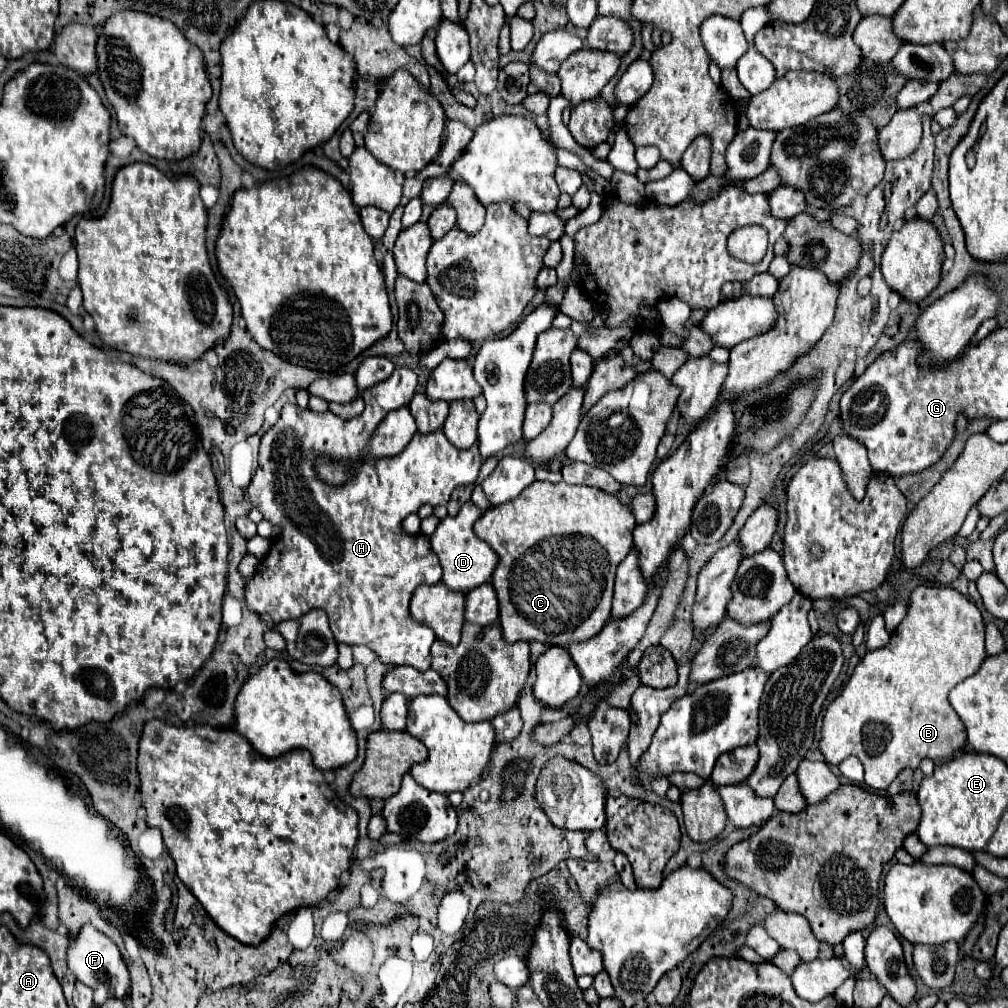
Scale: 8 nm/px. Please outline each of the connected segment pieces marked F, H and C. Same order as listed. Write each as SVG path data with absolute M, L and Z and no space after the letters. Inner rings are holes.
M91 924L81 926L77 934L69 934L67 946L67 968L81 984L93 990L93 1004L101 1006L107 998L125 998L129 992L129 972L123 962L123 956L115 942L107 938L103 932L93 928Z
M395 368L393 376L363 392L367 394L365 410L361 416L351 420L339 420L329 410L313 412L309 408L299 408L297 404L285 404L279 422L261 436L259 466L247 492L263 518L281 528L281 536L273 542L271 552L261 560L257 572L247 580L245 604L255 614L269 614L273 624L299 618L313 608L323 608L329 616L337 642L369 646L381 662L427 670L431 666L429 650L435 642L435 634L411 620L409 600L421 584L437 584L441 580L441 568L437 556L431 552L429 538L425 534L401 534L401 522L405 516L417 512L421 504L447 504L455 488L473 484L479 474L481 454L477 446L457 450L439 430L435 434L417 432L403 454L397 454L395 458L363 456L363 448L367 448L377 424L389 414L391 396L399 396L399 382L417 382L417 376L409 368ZM317 458L331 458L353 468L351 482L347 480L343 486L333 486L321 480L315 468Z
M537 480L527 492L523 492L523 496L485 510L473 532L499 556L491 584L499 600L499 624L505 642L539 640L545 646L567 646L599 634L611 618L615 570L631 548L633 528L635 518L613 494L601 488L569 486L565 482L555 486Z

